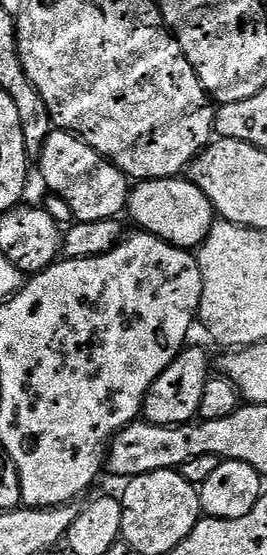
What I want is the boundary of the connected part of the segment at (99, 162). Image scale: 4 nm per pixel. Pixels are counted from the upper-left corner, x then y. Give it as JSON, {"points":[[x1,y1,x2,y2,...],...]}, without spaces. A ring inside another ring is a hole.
{"points":[[51,130,39,152,39,172,47,183,46,191,69,202,76,221,113,220,127,207,129,177,74,132]]}

